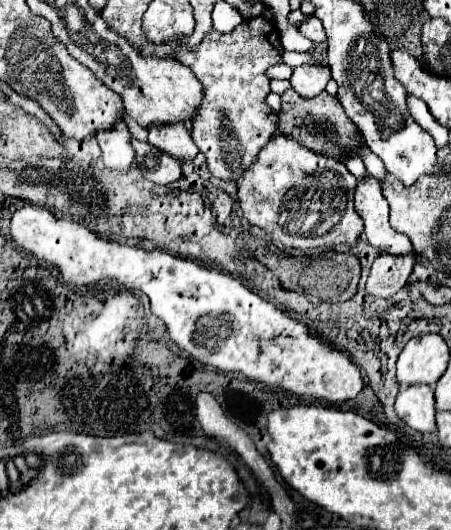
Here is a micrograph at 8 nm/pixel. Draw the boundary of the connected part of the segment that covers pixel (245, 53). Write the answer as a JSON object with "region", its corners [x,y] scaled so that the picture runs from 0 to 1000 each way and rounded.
{"region":[[[581,30],[541,38],[506,64],[466,53],[466,60],[448,72],[448,79],[435,91],[404,87],[399,94],[386,94],[386,109],[412,121],[430,136],[430,143],[448,155],[452,166],[448,200],[439,204],[439,215],[426,223],[426,260],[439,283],[457,291],[461,317],[479,336],[528,340],[563,306],[572,283],[616,245],[616,219],[590,196],[590,181],[599,177],[599,147],[590,143],[590,132],[625,117],[625,98],[630,87],[621,79],[621,60],[612,45],[599,34],[581,34]]]}

